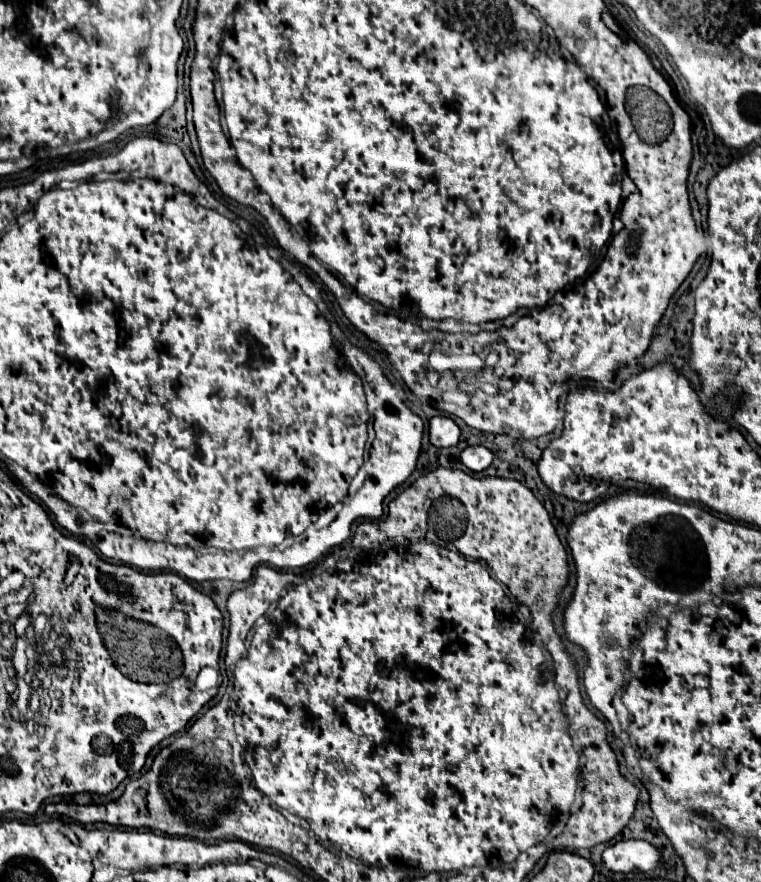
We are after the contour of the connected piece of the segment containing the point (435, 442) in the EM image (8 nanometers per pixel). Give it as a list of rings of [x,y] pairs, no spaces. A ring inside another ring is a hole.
[[[448,416],[430,418],[430,444],[436,448],[456,446],[460,438],[460,428]]]

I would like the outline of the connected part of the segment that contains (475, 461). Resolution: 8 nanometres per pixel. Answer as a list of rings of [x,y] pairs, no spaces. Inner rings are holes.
[[[470,446],[466,450],[462,450],[460,458],[458,458],[468,470],[472,472],[482,472],[492,464],[492,452],[484,446]]]

